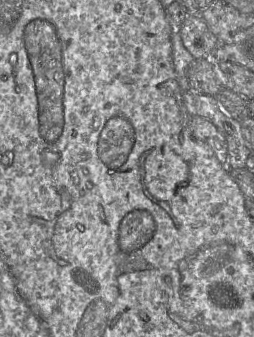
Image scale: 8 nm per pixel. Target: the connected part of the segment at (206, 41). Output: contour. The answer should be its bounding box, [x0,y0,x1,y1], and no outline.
[179,16,217,59]

